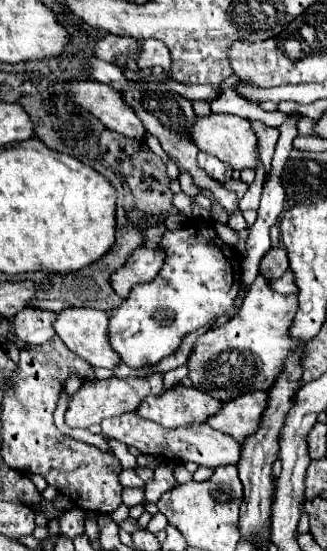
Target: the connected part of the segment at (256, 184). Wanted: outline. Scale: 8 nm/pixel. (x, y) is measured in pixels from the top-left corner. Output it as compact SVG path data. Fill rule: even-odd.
M258 160L258 166L256 166L256 178L254 178L254 182L250 184L248 192L244 194L244 198L240 200L240 210L242 210L242 212L244 212L244 210L256 210L256 208L258 208L258 204L260 204L260 194L262 194L264 174L266 174L264 164Z

